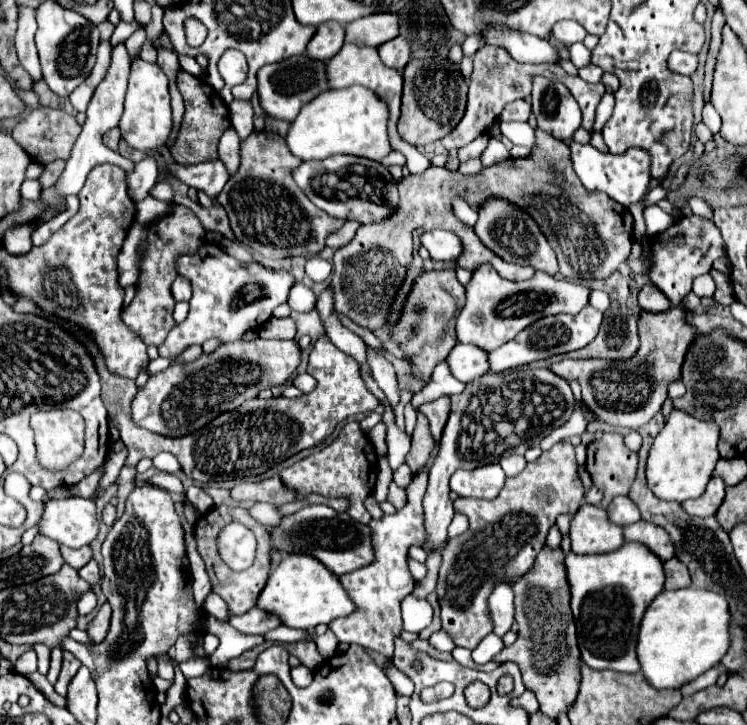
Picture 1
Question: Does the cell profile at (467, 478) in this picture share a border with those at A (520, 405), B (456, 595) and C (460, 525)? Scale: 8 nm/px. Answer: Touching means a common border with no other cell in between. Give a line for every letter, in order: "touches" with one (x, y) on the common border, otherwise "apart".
A: touches (469, 469)
B: touches (485, 498)
C: apart

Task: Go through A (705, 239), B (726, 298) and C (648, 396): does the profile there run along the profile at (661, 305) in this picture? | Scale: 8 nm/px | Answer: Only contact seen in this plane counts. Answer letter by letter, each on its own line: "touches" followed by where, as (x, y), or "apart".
A: touches (660, 291)
B: apart
C: touches (655, 312)

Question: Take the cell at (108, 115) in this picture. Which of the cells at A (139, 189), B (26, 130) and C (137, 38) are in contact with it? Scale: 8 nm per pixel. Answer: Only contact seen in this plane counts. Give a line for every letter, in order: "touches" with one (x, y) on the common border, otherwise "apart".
A: touches (132, 169)
B: touches (74, 143)
C: touches (127, 52)

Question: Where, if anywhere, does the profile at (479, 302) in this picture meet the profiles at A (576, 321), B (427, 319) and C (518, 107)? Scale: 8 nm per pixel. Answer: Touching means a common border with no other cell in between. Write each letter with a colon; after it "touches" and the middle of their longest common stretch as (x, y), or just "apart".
A: touches (536, 321)
B: touches (459, 314)
C: apart

